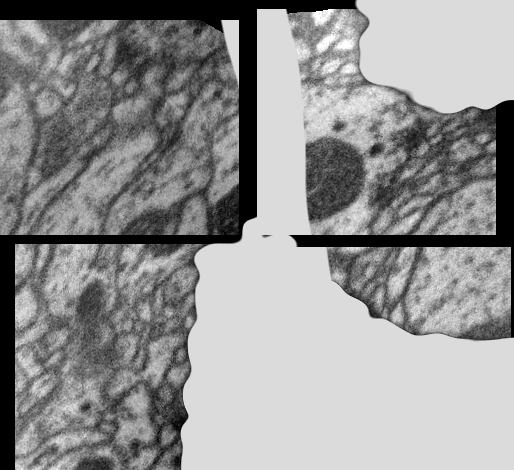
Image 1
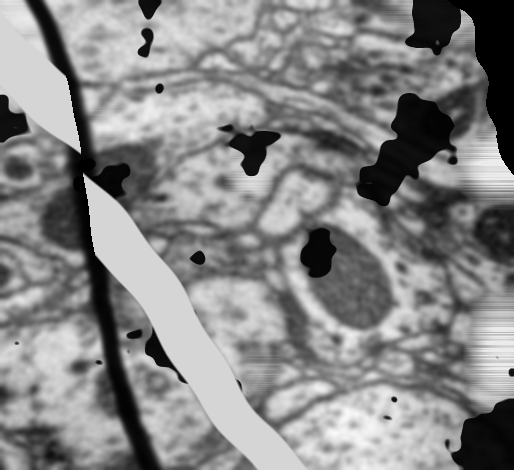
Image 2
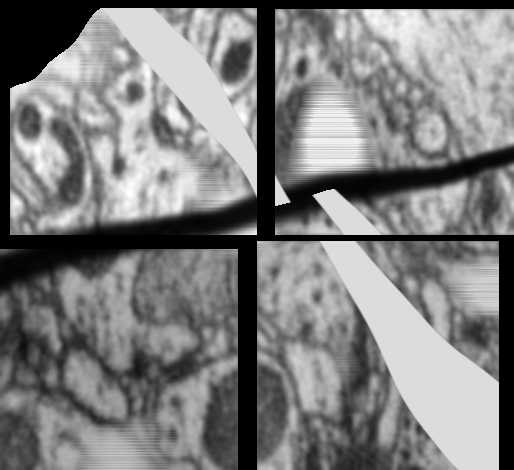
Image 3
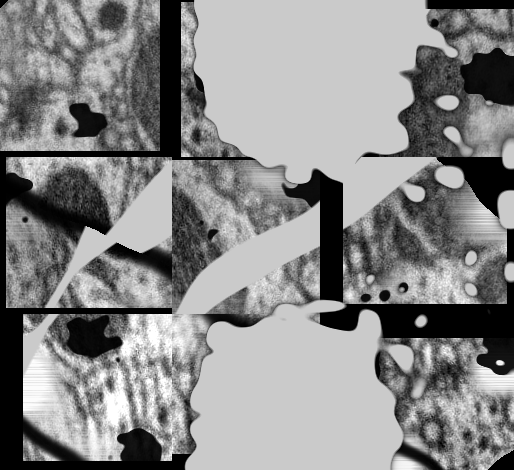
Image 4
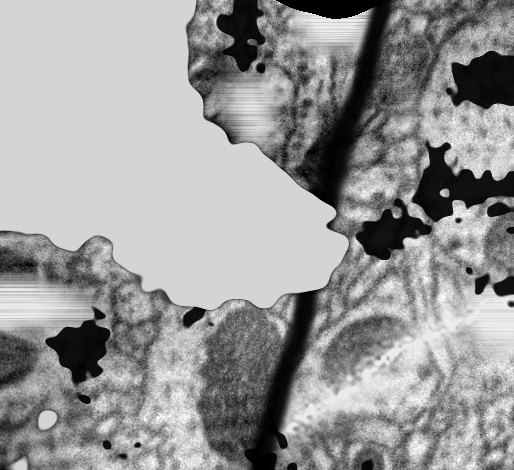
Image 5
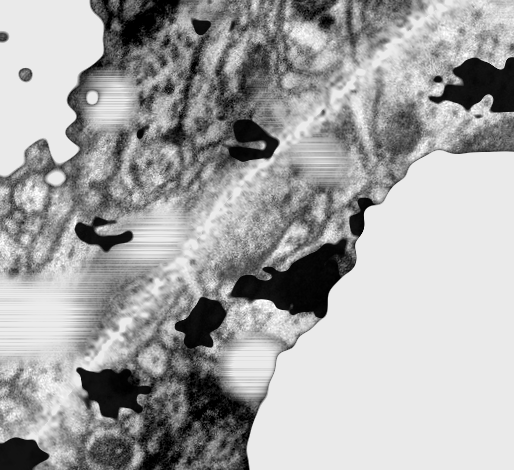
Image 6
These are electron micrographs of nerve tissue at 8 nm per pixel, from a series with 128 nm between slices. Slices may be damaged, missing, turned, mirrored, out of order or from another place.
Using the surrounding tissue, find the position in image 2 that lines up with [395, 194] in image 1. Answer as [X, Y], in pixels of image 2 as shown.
[380, 352]

